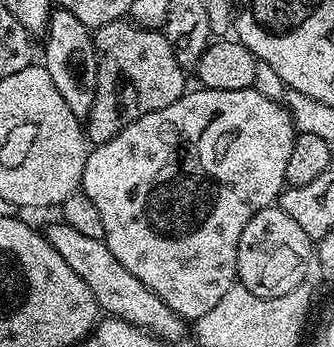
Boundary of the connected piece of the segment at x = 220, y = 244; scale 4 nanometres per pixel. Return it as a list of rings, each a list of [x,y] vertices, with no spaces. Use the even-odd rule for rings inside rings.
[[[197,87],[194,93],[193,90],[186,91],[175,103],[171,103],[171,107],[163,107],[163,111],[151,111],[135,119],[135,123],[123,127],[123,131],[119,131],[119,135],[115,135],[107,143],[92,146],[83,167],[80,192],[85,193],[87,199],[91,199],[91,203],[95,203],[95,208],[99,210],[103,219],[104,242],[111,255],[115,255],[115,259],[119,259],[119,263],[123,263],[123,267],[127,267],[127,271],[135,275],[135,279],[155,291],[155,295],[159,295],[159,299],[163,299],[163,303],[167,303],[171,311],[184,317],[186,322],[195,323],[200,317],[207,315],[207,311],[211,311],[211,307],[215,307],[215,303],[219,303],[219,299],[223,299],[223,295],[227,295],[229,288],[237,281],[239,235],[243,235],[243,227],[251,223],[255,214],[270,208],[280,198],[281,190],[286,188],[287,159],[291,159],[294,136],[293,116],[282,102],[272,101],[254,88],[215,91]]]

